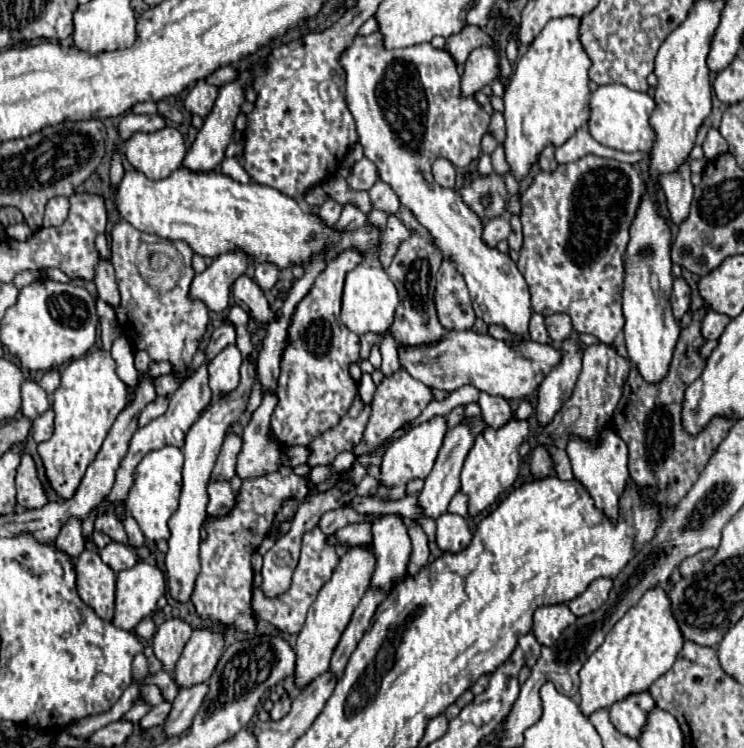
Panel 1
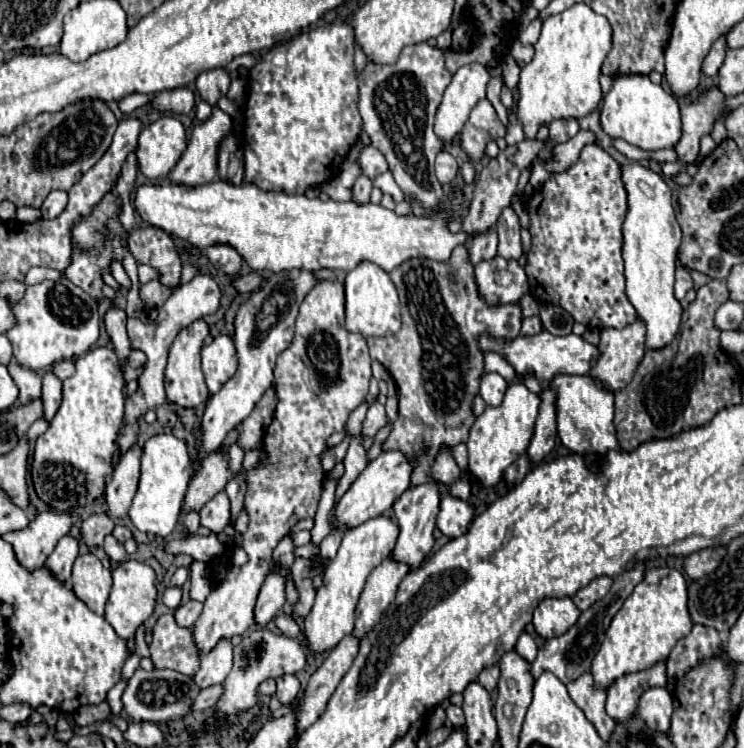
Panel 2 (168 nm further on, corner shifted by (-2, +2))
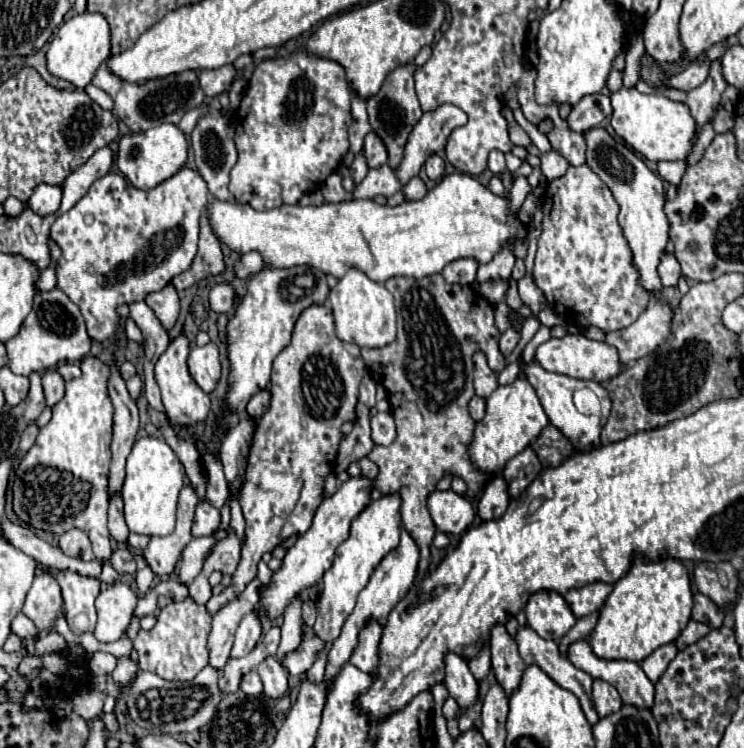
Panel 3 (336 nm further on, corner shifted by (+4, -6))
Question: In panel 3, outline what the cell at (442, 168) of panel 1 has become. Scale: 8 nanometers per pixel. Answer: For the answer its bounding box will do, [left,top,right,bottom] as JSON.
[425,154,445,182]

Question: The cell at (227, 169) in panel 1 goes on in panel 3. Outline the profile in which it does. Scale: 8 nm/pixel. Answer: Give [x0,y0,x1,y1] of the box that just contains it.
[191,108,237,200]

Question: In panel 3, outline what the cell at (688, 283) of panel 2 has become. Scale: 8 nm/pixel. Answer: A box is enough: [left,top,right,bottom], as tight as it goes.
[659,254,681,288]

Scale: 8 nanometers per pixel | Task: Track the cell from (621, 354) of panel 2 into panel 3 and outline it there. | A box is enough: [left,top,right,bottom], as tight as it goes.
[605,300,671,366]

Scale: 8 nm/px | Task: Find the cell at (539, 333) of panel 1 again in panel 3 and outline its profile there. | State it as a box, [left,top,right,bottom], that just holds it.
[499,328,521,356]

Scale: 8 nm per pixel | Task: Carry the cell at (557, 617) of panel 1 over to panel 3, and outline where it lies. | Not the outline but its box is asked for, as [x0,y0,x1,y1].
[527,592,577,642]

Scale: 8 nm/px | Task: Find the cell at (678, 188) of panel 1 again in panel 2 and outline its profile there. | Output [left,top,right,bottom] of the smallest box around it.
[663,86,725,178]

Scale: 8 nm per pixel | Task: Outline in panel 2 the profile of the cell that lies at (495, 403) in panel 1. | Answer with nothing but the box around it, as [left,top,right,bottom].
[479,372,507,406]

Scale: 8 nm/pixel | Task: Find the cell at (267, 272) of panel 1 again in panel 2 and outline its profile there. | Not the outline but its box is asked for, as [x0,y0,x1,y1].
[231,272,263,294]

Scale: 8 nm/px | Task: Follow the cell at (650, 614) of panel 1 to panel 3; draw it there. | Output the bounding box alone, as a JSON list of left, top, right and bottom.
[589,556,691,662]

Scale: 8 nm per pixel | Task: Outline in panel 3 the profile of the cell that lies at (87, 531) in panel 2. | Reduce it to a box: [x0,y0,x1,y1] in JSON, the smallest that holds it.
[59,528,95,562]

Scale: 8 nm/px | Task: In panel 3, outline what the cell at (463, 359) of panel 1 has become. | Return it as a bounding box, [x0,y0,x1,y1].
[535,334,623,382]

